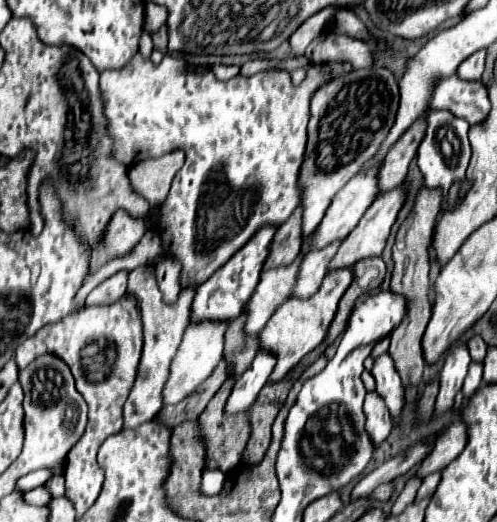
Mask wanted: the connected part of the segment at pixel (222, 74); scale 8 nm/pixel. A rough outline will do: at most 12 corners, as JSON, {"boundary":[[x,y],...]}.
{"boundary":[[215,65],[213,75],[227,81],[239,75],[239,67]]}

